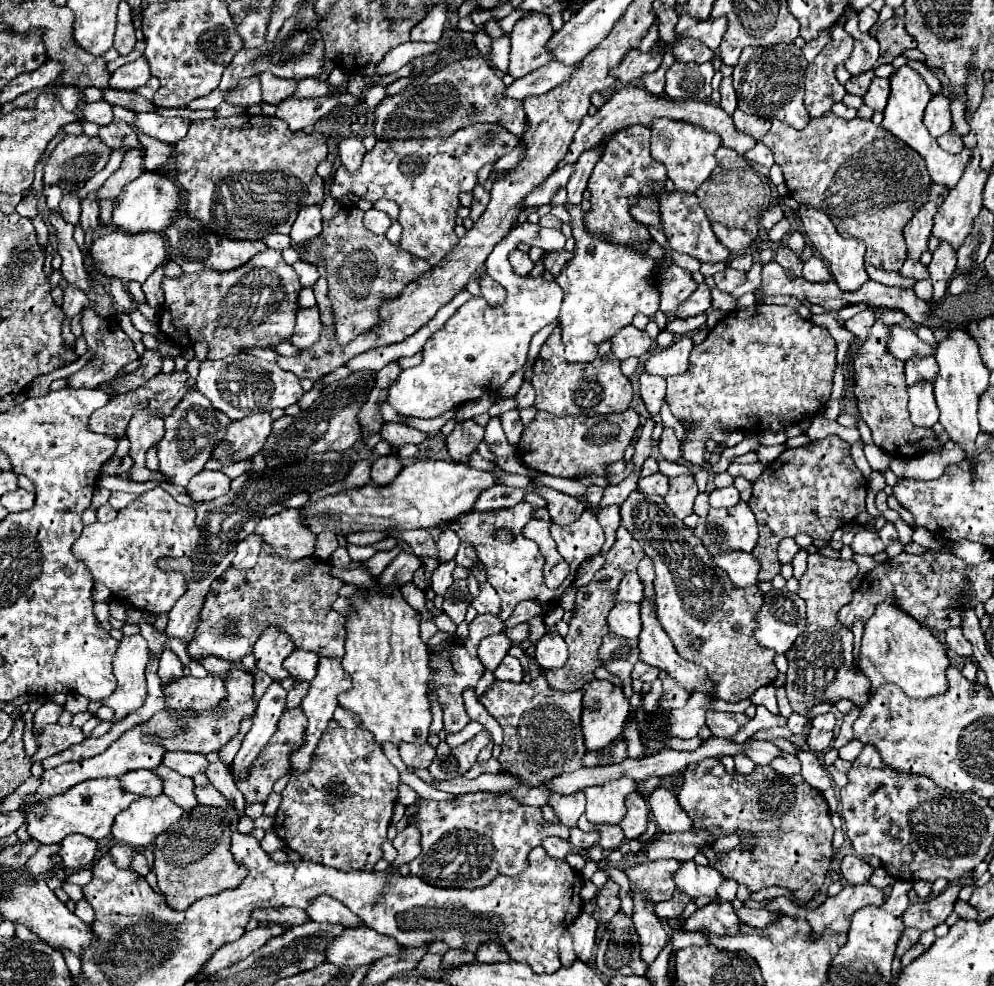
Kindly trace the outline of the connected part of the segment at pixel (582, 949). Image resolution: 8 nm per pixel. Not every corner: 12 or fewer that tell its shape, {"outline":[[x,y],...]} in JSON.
{"outline":[[580,913],[568,929],[578,959],[592,957],[598,921]]}

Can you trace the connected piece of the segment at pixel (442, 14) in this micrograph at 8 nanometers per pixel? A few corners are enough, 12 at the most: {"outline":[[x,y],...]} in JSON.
{"outline":[[446,3],[434,7],[412,29],[412,41],[438,43],[446,21]]}

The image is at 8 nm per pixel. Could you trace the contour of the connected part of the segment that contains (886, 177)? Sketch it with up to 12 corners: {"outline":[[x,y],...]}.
{"outline":[[832,111],[772,149],[798,203],[900,271],[894,203],[930,195],[920,153]]}

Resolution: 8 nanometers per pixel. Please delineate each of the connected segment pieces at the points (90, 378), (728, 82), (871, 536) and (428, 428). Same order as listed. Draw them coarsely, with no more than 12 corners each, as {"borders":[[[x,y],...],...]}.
{"borders":[[[82,311],[94,359],[68,377],[68,387],[96,389],[138,359],[114,319]],[[732,77],[720,83],[720,107],[732,115],[736,111],[736,93]],[[862,529],[854,535],[850,549],[876,555],[886,549],[876,531]],[[456,408],[434,419],[404,417],[406,424],[425,433],[437,433],[450,419]]]}

